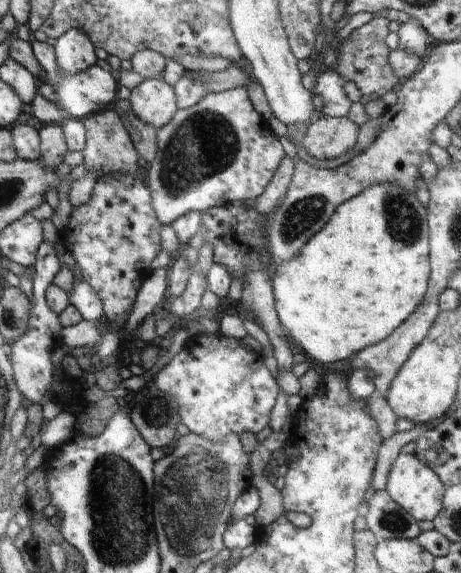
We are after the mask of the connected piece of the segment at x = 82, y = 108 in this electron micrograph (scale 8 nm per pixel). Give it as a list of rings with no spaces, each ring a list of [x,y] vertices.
[[[38,37],[33,43],[33,47],[36,57],[40,59],[42,69],[44,69],[44,81],[47,81],[54,89],[56,89],[58,104],[68,113],[67,118],[83,120],[89,118],[91,115],[104,113],[104,111],[111,109],[114,106],[118,100],[120,83],[110,71],[106,71],[106,69],[95,65],[84,73],[78,73],[78,75],[66,75],[64,69],[62,69],[62,65],[60,65],[56,46],[50,45],[50,43],[47,43]]]

